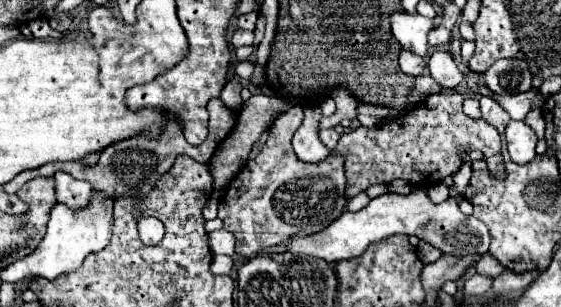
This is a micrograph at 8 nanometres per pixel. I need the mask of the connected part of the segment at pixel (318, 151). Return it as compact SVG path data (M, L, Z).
M305 107L305 117L301 127L295 131L293 137L293 149L297 157L305 163L319 163L329 155L329 149L319 139L319 121L321 121L321 109Z

